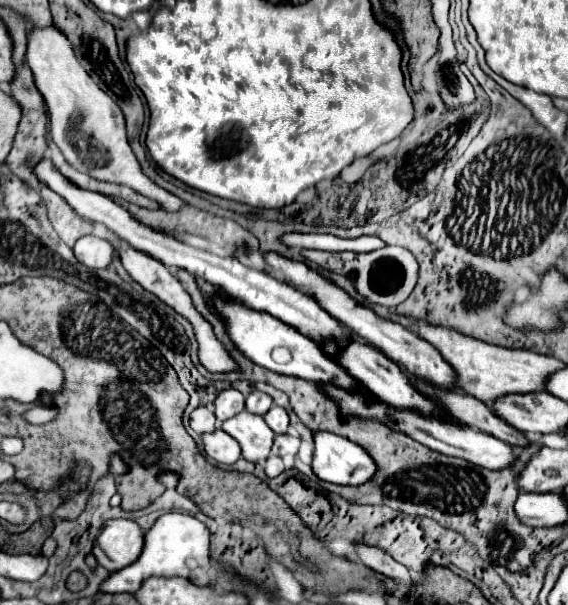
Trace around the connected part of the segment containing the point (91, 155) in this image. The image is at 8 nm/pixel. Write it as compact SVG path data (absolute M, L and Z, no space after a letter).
M57 25L33 29L27 35L27 63L49 107L49 137L61 149L69 165L73 165L81 173L91 175L93 179L127 185L155 199L165 211L177 211L183 207L183 201L179 197L161 189L143 175L129 147L125 135L125 119L119 105L109 99L109 95L99 89L89 73L79 65L69 37Z

